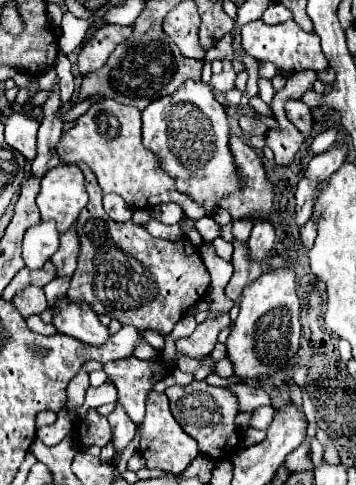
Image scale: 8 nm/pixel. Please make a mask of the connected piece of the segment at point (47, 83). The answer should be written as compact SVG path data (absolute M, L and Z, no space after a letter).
M49 68L49 70L45 70L45 72L41 72L39 76L37 76L37 84L39 84L39 90L49 90L55 82L57 82L57 72L55 72L55 68Z

